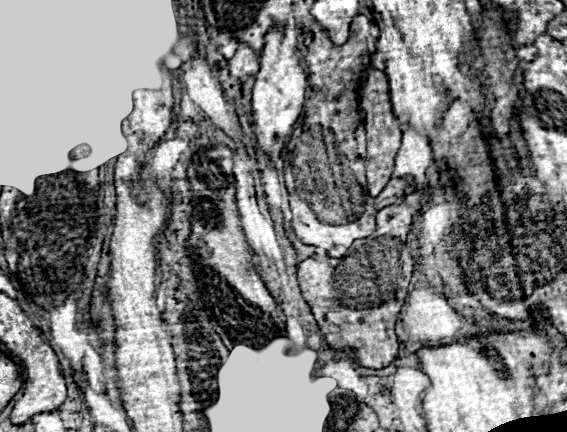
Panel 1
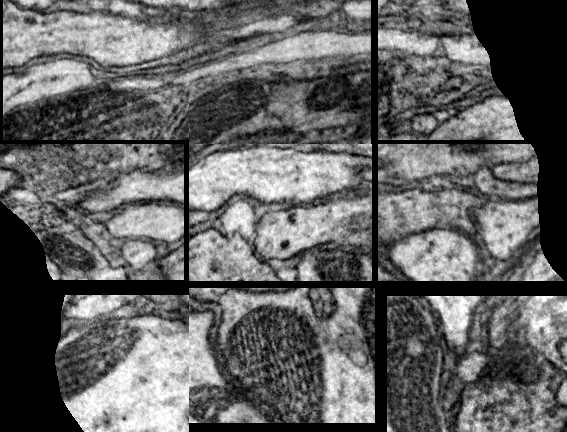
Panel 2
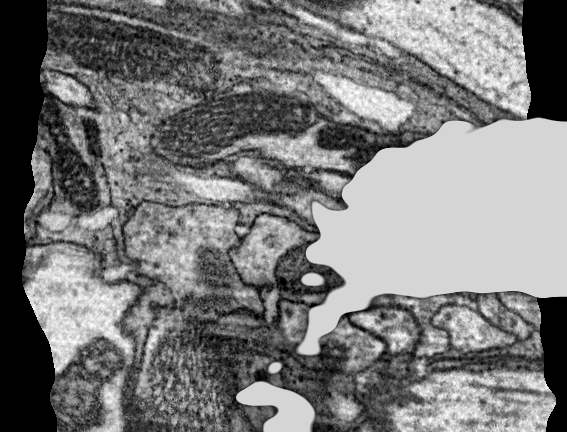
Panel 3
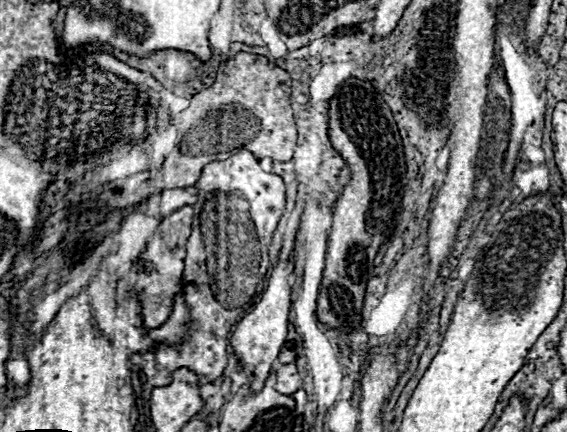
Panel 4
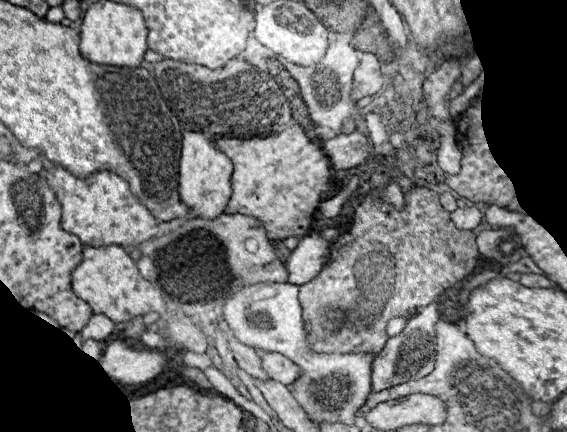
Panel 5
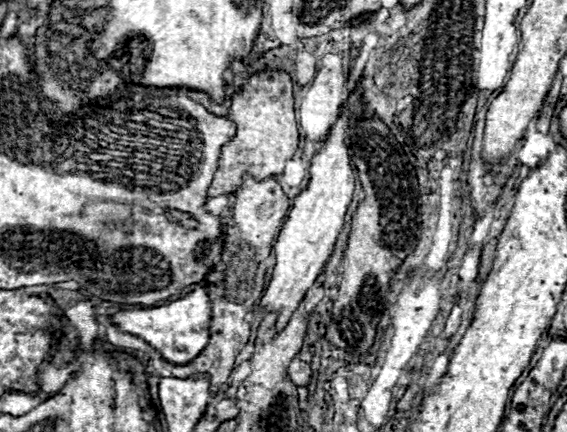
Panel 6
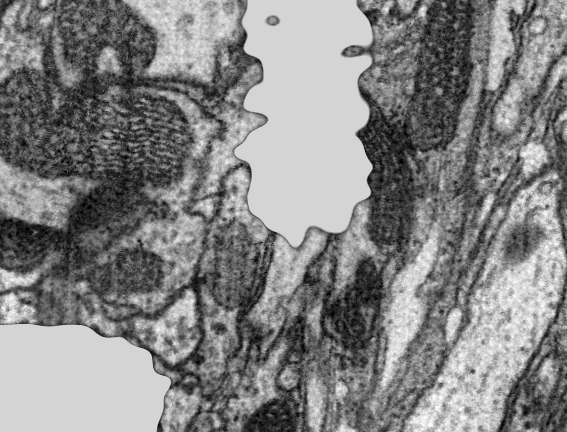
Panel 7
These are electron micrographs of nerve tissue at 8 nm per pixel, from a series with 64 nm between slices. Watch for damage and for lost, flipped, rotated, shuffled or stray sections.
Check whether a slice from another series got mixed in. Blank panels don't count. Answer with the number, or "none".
5

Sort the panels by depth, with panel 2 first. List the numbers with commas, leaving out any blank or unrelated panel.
2, 6, 7, 3, 4, 1

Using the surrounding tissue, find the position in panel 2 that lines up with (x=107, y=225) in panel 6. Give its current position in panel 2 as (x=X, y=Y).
(x=360, y=369)

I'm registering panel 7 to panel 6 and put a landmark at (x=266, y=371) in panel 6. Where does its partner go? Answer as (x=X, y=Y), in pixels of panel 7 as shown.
(x=263, y=378)

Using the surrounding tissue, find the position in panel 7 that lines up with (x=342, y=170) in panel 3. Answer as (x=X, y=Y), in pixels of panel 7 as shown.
(x=331, y=273)

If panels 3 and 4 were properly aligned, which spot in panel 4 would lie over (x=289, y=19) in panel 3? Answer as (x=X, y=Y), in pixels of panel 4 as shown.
(x=483, y=220)

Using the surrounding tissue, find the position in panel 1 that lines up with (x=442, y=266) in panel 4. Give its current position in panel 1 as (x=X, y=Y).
(x=119, y=223)

